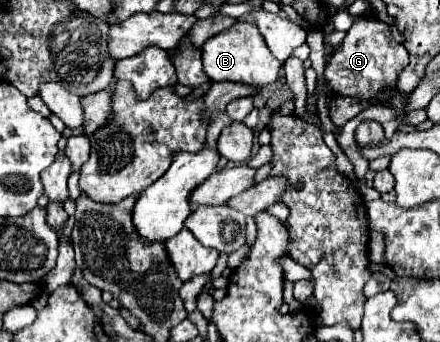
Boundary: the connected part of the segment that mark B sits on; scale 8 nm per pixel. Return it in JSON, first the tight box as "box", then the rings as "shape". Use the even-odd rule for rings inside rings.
{"box":[201,20,281,88],"shape":[[[237,20],[231,28],[209,38],[203,44],[201,52],[203,52],[203,70],[211,82],[239,82],[239,84],[263,88],[277,80],[281,68],[281,61],[271,54],[269,46],[259,34],[259,28],[255,28],[255,24],[251,22]]]}

